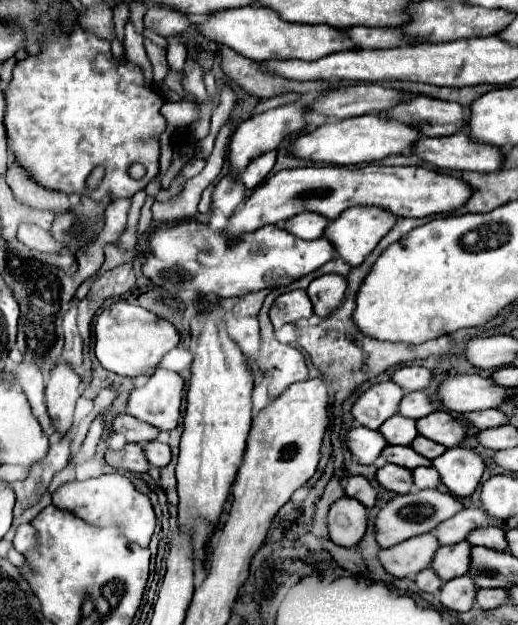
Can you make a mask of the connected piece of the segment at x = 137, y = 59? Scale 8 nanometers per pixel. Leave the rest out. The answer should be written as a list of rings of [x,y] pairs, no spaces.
[[[128,21],[126,27],[124,27],[124,49],[126,49],[126,59],[132,61],[132,63],[136,63],[136,65],[140,65],[140,67],[144,69],[146,79],[152,83],[153,70],[152,67],[150,67],[148,57],[146,57],[146,51],[144,51],[142,41],[144,41],[144,37],[142,37],[140,33],[136,33],[132,21]]]

